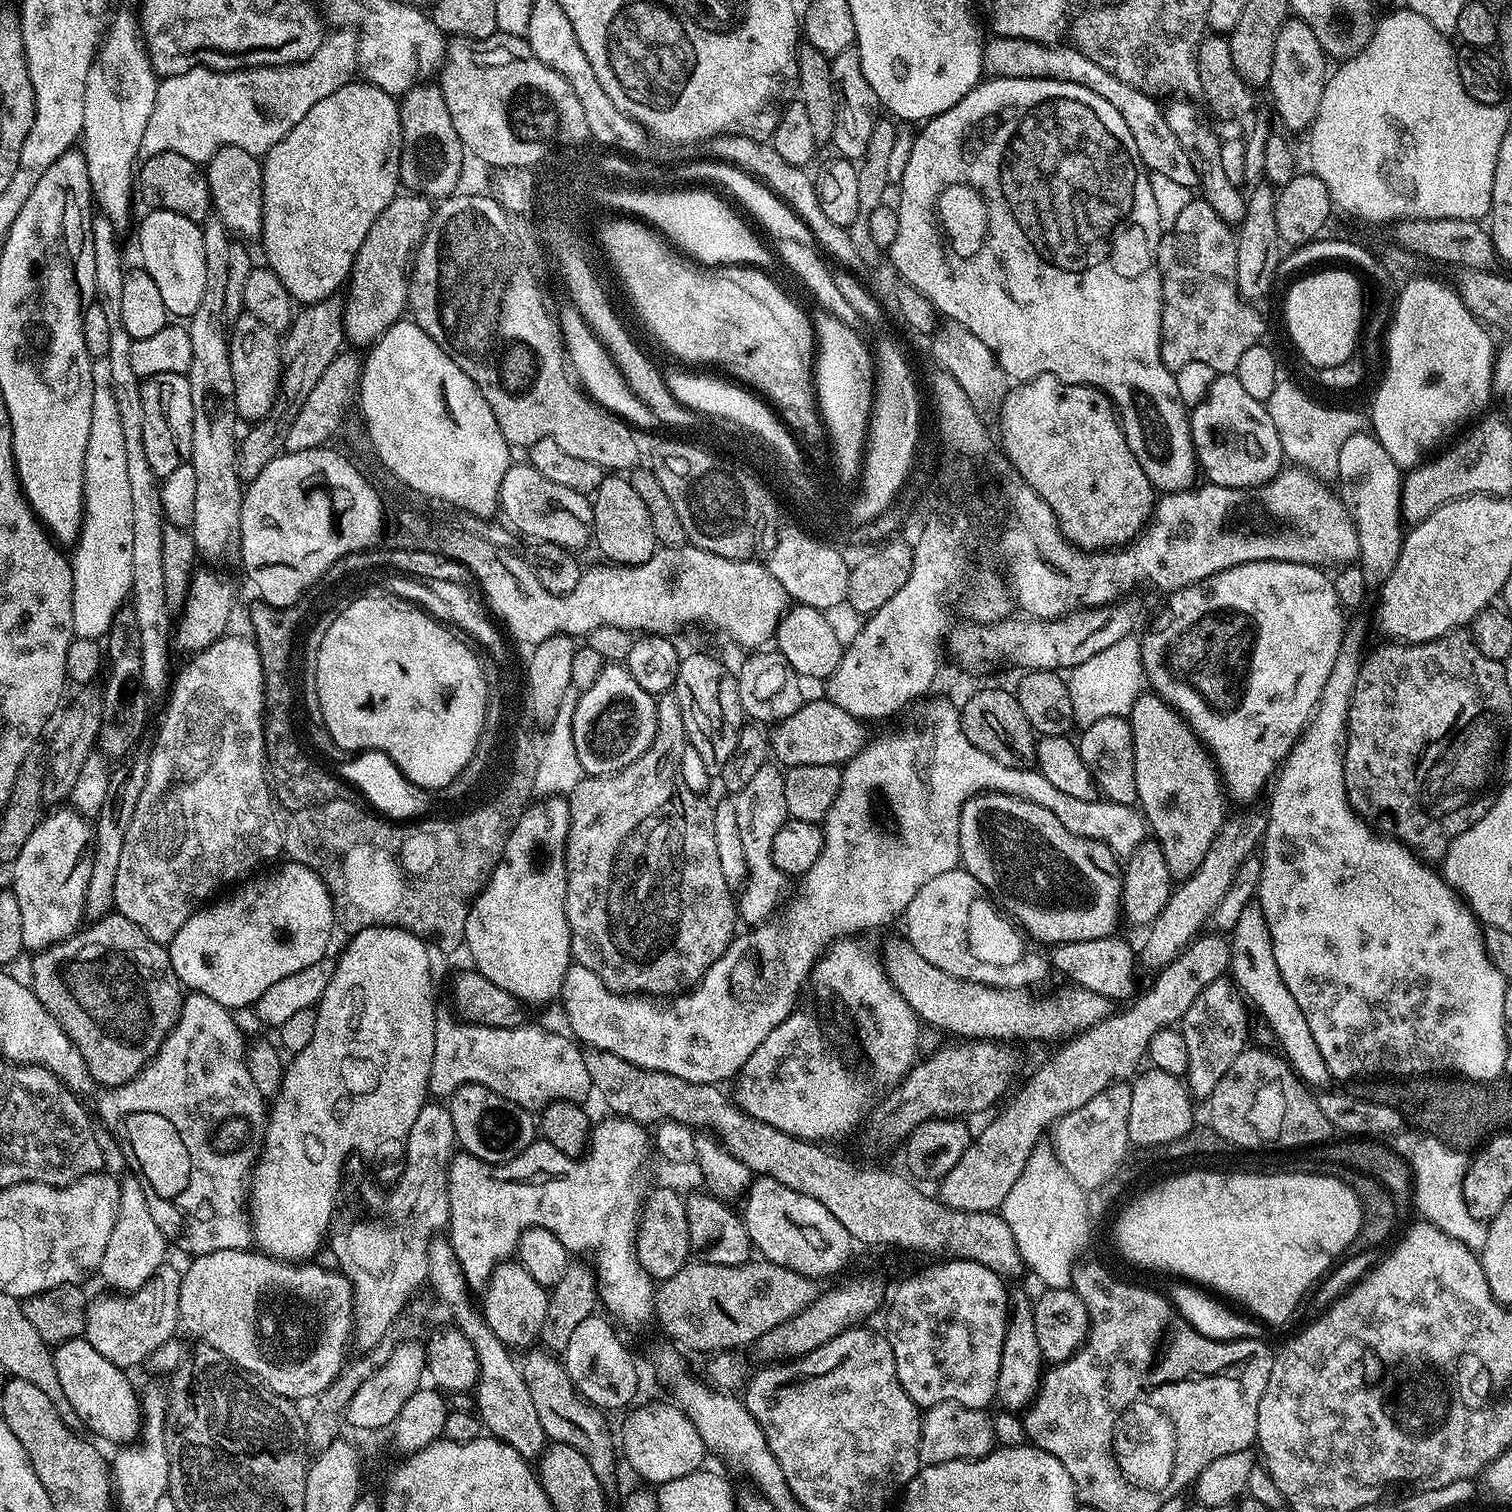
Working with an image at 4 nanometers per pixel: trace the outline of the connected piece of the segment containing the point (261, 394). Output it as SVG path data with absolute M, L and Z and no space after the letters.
M247 311L230 324L227 335L230 370L236 387L236 415L241 421L261 420L270 410L278 390L281 337Z

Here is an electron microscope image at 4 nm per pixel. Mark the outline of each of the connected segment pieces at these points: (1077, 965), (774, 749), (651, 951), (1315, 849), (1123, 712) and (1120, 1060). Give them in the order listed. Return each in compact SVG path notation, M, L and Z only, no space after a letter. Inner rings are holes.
M1111 935L1055 945L1051 949L1052 954L1050 953L1051 967L1056 967L1068 979L1065 981L1071 982L1077 988L1090 990L1106 997L1110 1002L1124 999L1127 1001L1133 995L1132 979L1136 976L1136 968L1138 969L1138 952L1126 941L1116 939L1115 935Z
M809 699L790 718L777 720L770 728L770 752L777 765L785 769L794 766L843 766L853 760L870 739L869 725L854 714L842 710L833 700Z
M675 691L663 692L656 697L656 733L650 742L650 746L640 755L634 762L630 762L630 766L626 766L617 772L611 772L608 776L589 776L585 775L584 779L578 782L578 786L574 786L572 792L567 793L568 813L570 814L570 830L568 831L568 845L566 846L566 898L564 905L566 906L566 918L570 926L570 942L572 943L573 961L582 966L586 966L586 970L594 970L594 974L598 974L598 978L602 978L602 982L612 992L623 992L625 994L643 994L653 998L668 998L673 994L679 993L681 990L687 990L704 977L706 970L720 956L724 955L729 944L734 939L734 933L737 931L738 925L738 904L734 899L733 889L729 888L726 877L722 875L722 865L718 862L718 845L714 842L714 814L712 813L713 805L704 801L705 797L701 793L690 790L686 786L686 782L682 782L682 774L680 767L682 766L682 750L689 748L688 735L686 734L686 726L682 726L682 709L678 706L678 698Z
M1360 620L1351 621L1340 642L1338 658L1326 678L1326 686L1316 704L1312 719L1304 725L1294 747L1288 752L1288 757L1280 765L1271 785L1272 797L1268 800L1266 815L1268 821L1264 827L1262 852L1264 860L1259 861L1260 887L1258 903L1266 918L1266 926L1270 928L1270 938L1273 942L1274 962L1282 974L1282 982L1294 994L1294 1002L1310 1028L1310 1034L1317 1043L1318 1050L1328 1067L1329 1077L1339 1079L1358 1072L1363 1078L1370 1076L1396 1076L1392 1078L1412 1078L1417 1074L1455 1074L1465 1080L1491 1082L1505 1075L1506 1054L1510 1046L1504 1033L1504 1003L1509 981L1490 962L1484 950L1482 925L1465 904L1464 899L1452 889L1439 871L1436 872L1431 863L1415 856L1405 844L1393 840L1371 828L1369 824L1352 809L1346 794L1344 781L1344 743L1348 740L1348 700L1352 697L1354 682L1358 678L1360 661L1364 646L1364 624Z
M1131 635L1114 642L1114 646L1102 650L1102 654L1094 654L1094 658L1071 669L1067 682L1073 721L1077 725L1087 726L1098 722L1098 718L1127 717L1136 697L1141 695L1143 680L1144 667L1140 662L1140 640Z
M1220 934L1204 935L1197 935L1183 952L1159 969L1155 973L1156 981L1140 997L1137 995L1125 1012L1113 1011L1093 1028L1065 1039L1057 1047L1061 1048L1016 1093L1011 1093L1012 1101L1010 1096L1003 1105L1005 1108L1001 1107L995 1113L997 1116L981 1132L975 1133L962 1158L958 1158L947 1176L939 1181L940 1203L947 1208L961 1208L963 1212L1003 1209L1006 1194L1014 1190L1014 1182L1018 1182L1032 1151L1041 1143L1040 1135L1047 1133L1060 1117L1078 1110L1078 1106L1086 1106L1094 1094L1102 1094L1111 1084L1137 1075L1140 1060L1142 1064L1147 1057L1150 1038L1154 1038L1158 1030L1179 1025L1194 998L1198 998L1210 982L1221 979L1229 971L1231 943Z

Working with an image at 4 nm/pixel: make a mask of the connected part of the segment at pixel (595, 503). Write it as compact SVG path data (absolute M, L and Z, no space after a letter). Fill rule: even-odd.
M620 474L605 475L591 501L594 544L608 559L605 561L616 566L635 566L644 564L656 553L658 541L650 523L650 510L646 510L646 502L638 498L638 490L634 490L631 479Z

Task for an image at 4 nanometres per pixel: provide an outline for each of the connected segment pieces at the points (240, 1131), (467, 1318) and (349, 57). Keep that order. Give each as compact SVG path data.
M192 992L183 997L180 1006L180 1016L176 1024L168 1031L168 1036L162 1042L151 1062L143 1068L130 1082L126 1082L117 1088L103 1089L96 1100L95 1115L100 1115L99 1123L105 1129L112 1132L113 1137L120 1144L127 1160L127 1167L131 1175L142 1186L142 1194L146 1194L146 1202L150 1205L150 1214L158 1230L162 1230L164 1239L173 1249L181 1248L189 1252L189 1257L195 1258L202 1254L210 1254L214 1250L245 1250L253 1247L252 1221L250 1219L250 1185L252 1183L252 1169L256 1167L256 1161L260 1158L260 1152L264 1148L264 1132L268 1128L269 1109L266 1107L266 1098L254 1087L250 1078L250 1070L246 1066L246 1037L242 1030L234 1022L232 1012L223 1008L214 998L206 998L200 992Z
M446 1238L433 1239L432 1245L428 1247L427 1283L432 1284L430 1288L436 1300L450 1309L455 1327L464 1332L466 1338L470 1338L476 1351L480 1376L474 1389L474 1408L481 1425L497 1440L514 1446L514 1450L518 1450L518 1454L522 1454L525 1460L535 1461L544 1451L549 1439L542 1430L542 1422L538 1422L538 1410L534 1407L534 1398L530 1398L521 1365L512 1361L513 1353L493 1334L483 1315L477 1309L476 1312L472 1309L472 1304L468 1301L470 1289L464 1280L462 1266L458 1266L452 1243Z
M341 28L329 31L318 50L297 64L282 64L279 68L236 68L232 72L218 72L215 68L205 67L191 68L163 77L156 86L154 111L150 114L150 122L146 122L146 134L142 134L140 156L147 158L154 154L173 152L204 166L219 148L232 146L246 150L251 156L263 157L278 141L286 138L286 134L290 134L298 122L302 122L302 118L310 112L310 106L318 106L318 102L334 94L334 90L353 83L358 72L357 47L357 33L350 28Z

